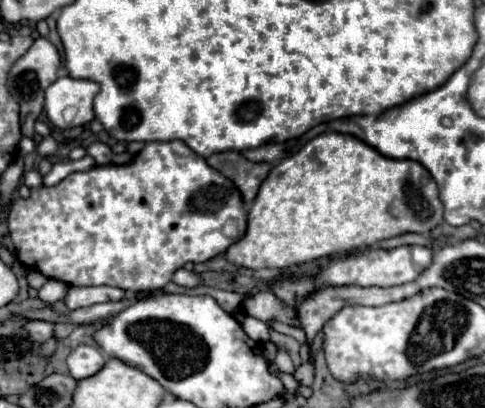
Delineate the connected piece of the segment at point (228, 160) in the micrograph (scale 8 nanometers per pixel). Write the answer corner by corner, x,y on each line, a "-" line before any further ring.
225,151
225,153
215,153
213,157
207,159
217,171
221,171
225,177
233,179
233,183
239,187
243,201
247,205
253,203
259,185
265,181
265,177
271,171
271,163
253,163
245,155
237,151

